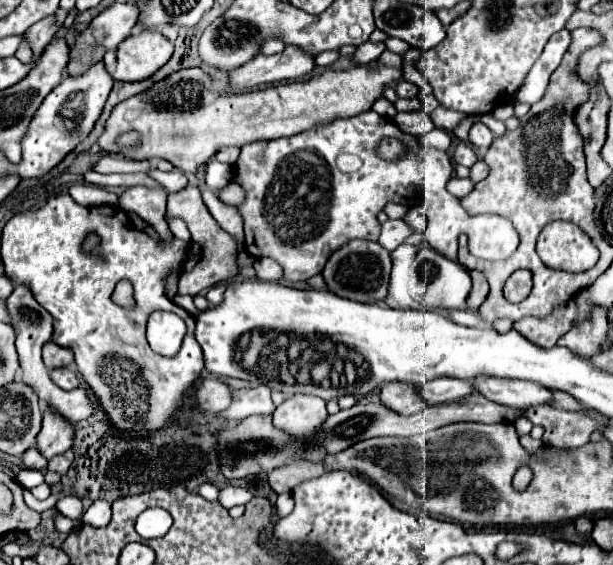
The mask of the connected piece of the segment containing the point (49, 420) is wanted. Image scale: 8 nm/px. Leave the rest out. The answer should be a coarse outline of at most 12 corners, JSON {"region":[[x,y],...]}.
{"region":[[44,411],[34,447],[50,461],[72,447],[74,427]]}

